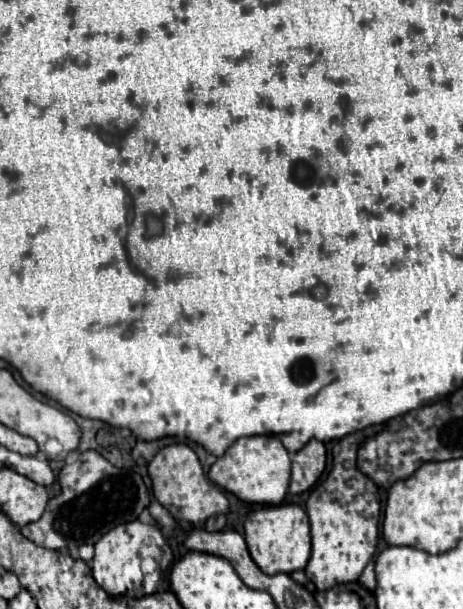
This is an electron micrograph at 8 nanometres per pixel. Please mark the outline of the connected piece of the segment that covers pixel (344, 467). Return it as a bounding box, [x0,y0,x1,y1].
[306,425,384,591]

